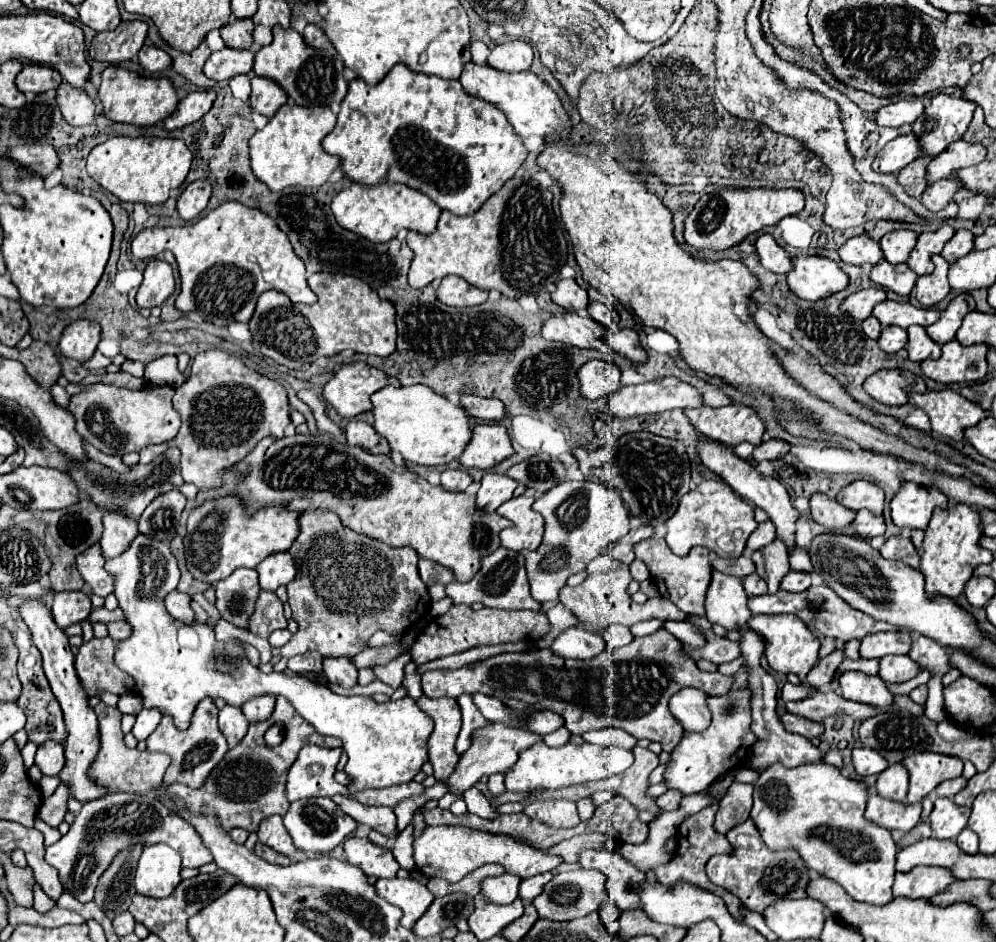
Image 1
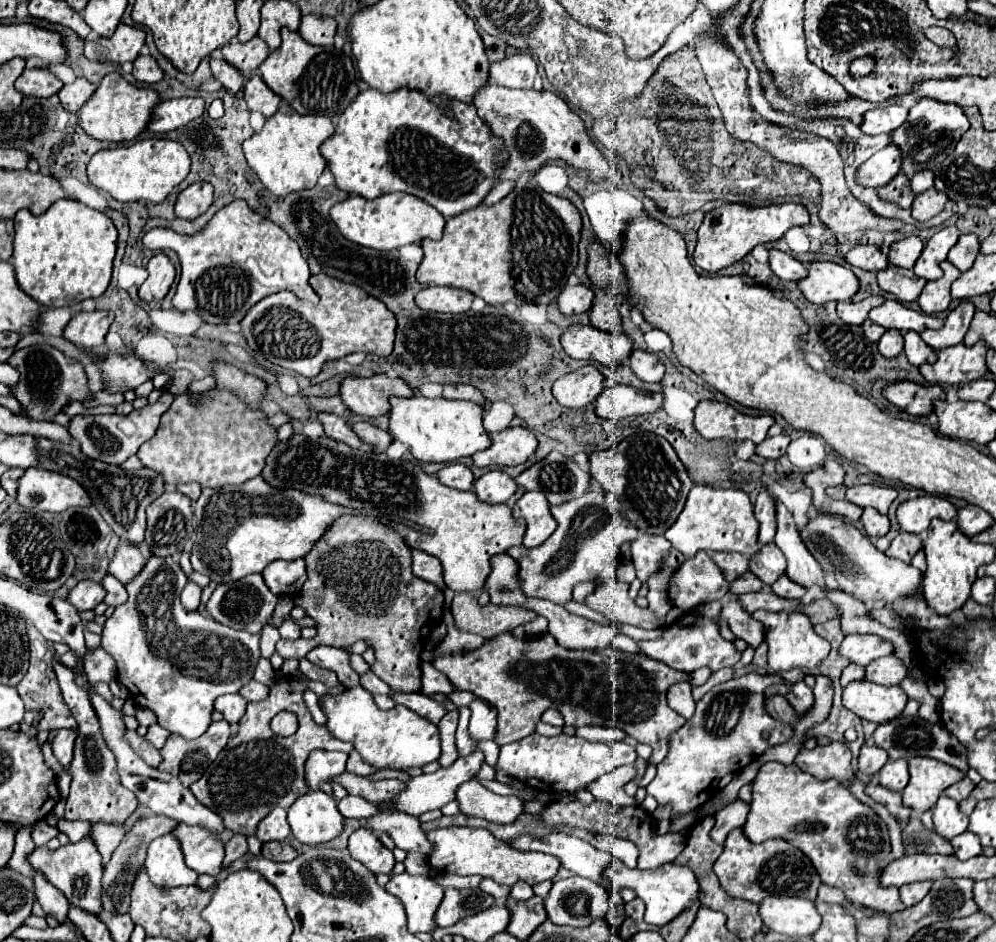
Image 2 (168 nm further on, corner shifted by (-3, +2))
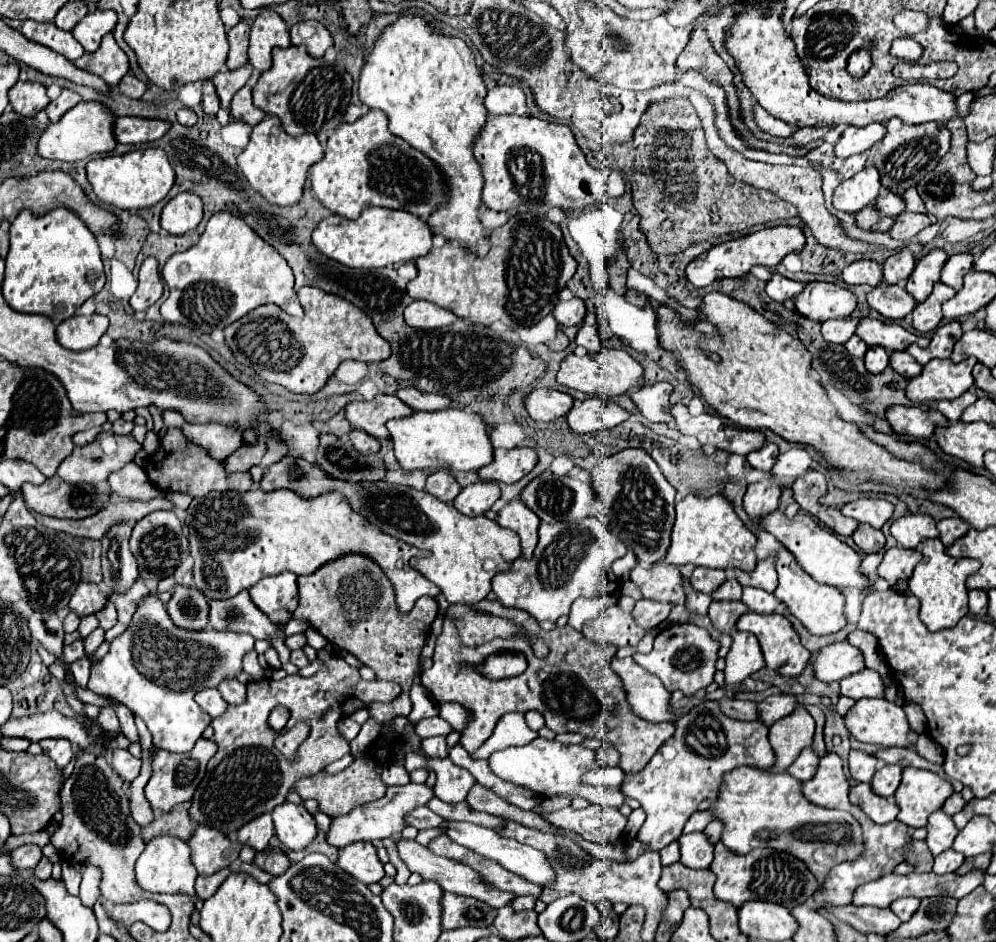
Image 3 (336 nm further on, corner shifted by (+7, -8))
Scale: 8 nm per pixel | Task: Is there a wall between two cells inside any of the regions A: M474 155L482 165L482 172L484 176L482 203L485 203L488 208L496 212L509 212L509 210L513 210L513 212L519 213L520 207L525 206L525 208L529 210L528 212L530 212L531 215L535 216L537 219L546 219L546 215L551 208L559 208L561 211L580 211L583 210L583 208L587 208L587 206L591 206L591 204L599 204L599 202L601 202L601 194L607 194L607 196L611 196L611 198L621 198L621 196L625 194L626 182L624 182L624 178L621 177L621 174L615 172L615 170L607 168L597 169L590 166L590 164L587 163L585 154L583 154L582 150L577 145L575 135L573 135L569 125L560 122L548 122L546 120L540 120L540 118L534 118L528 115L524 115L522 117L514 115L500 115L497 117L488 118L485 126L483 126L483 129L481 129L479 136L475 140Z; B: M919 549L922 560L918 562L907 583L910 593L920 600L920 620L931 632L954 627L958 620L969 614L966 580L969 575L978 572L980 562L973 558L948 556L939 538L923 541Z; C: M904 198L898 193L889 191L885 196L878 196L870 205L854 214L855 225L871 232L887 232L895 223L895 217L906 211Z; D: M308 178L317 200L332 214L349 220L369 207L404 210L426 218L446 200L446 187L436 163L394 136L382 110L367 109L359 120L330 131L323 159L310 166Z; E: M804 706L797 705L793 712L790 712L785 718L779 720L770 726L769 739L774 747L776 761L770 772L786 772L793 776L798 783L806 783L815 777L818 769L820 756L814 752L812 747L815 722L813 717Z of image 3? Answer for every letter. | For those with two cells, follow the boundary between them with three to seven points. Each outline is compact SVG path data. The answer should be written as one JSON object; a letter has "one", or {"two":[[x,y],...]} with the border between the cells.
{"A":"one","B":"one","C":{"two":[[873,203],[872,205],[878,211],[894,218]]},"D":"one","E":{"two":[[811,745],[806,745],[799,752],[788,765],[787,770]]}}

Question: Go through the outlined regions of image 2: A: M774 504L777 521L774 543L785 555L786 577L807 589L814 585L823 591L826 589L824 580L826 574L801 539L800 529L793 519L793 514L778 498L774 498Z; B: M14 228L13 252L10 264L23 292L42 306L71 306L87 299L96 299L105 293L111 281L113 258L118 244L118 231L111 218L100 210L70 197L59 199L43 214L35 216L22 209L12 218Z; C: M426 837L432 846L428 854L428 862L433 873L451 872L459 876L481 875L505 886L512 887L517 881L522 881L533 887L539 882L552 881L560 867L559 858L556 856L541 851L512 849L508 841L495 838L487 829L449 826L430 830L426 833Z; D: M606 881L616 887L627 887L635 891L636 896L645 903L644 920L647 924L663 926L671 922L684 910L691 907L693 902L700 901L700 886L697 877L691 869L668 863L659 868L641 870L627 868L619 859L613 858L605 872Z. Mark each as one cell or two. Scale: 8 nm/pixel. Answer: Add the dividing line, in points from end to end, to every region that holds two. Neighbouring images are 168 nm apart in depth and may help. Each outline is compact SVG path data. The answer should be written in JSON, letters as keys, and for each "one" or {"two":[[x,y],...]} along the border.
{"A":"one","B":"one","C":"one","D":"one"}

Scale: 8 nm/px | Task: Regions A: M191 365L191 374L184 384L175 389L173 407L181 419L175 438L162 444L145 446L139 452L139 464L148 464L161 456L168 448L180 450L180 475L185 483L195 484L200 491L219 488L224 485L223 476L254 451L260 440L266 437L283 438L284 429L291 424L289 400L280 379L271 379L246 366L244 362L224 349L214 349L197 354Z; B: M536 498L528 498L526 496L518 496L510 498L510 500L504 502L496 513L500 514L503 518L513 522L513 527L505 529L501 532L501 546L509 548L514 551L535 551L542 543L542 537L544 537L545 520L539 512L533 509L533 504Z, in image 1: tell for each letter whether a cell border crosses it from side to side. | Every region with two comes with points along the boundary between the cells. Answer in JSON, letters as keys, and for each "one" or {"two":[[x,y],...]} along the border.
{"A":"one","B":"one"}

